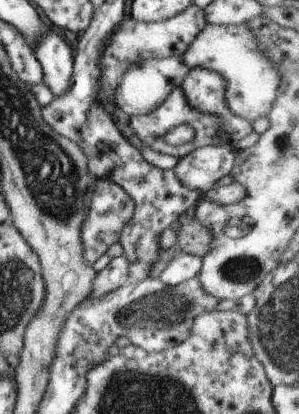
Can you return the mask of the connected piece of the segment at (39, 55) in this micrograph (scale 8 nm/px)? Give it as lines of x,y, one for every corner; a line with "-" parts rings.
52,30
34,43
32,51
41,65
45,85
54,97
63,94
68,89
73,72
72,47
56,30

